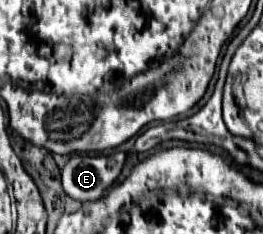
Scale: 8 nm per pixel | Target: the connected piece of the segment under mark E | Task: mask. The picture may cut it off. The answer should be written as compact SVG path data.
M124 152L110 154L108 158L74 154L62 168L62 188L74 200L98 200L116 182L120 176L116 170L120 170L124 162Z

